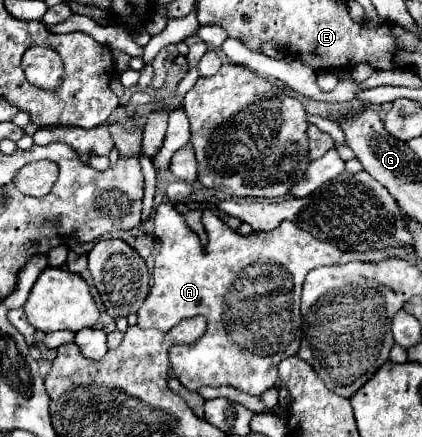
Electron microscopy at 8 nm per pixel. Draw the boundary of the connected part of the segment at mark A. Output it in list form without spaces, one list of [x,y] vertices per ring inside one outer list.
[[[168,208],[158,214],[154,212],[154,234],[162,242],[162,248],[154,260],[154,284],[136,314],[138,326],[168,332],[178,322],[202,314],[208,322],[204,336],[194,344],[174,344],[168,350],[170,366],[176,378],[188,390],[198,390],[202,386],[232,386],[250,396],[260,396],[262,392],[274,388],[274,384],[278,382],[278,364],[284,358],[294,356],[300,348],[300,292],[306,274],[318,266],[338,264],[340,250],[330,242],[316,240],[290,220],[284,220],[270,232],[252,232],[248,236],[240,236],[230,230],[212,210],[204,210],[202,220],[208,234],[206,246],[202,246],[198,234],[186,226],[184,218],[176,210]]]

